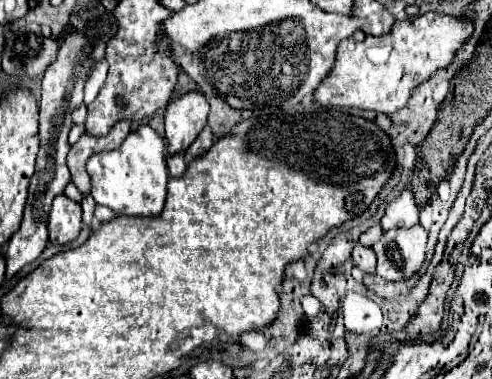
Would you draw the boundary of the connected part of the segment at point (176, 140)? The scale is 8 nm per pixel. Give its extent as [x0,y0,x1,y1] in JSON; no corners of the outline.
[164,91,208,153]

